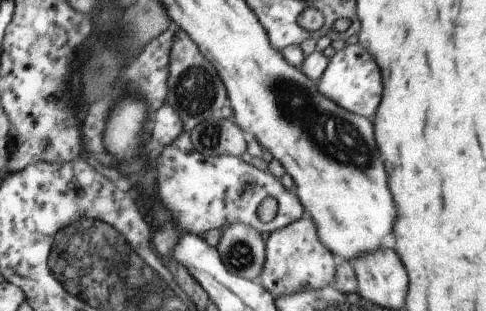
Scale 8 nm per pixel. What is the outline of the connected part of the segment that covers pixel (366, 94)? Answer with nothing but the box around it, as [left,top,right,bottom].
[318,44,382,120]

